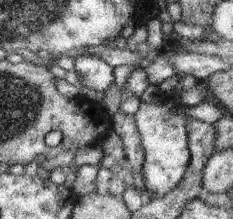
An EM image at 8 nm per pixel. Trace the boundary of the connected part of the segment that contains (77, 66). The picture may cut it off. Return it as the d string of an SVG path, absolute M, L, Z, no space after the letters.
M76 56L69 62L69 66L80 74L81 88L85 86L91 90L94 88L104 92L104 96L114 80L113 66L98 56Z

